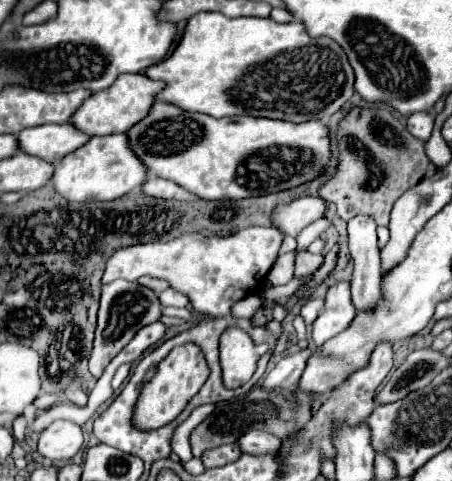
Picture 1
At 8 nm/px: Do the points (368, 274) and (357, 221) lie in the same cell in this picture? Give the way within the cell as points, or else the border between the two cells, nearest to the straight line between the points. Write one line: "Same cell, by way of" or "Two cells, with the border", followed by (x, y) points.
Same cell, by way of (366, 271)

